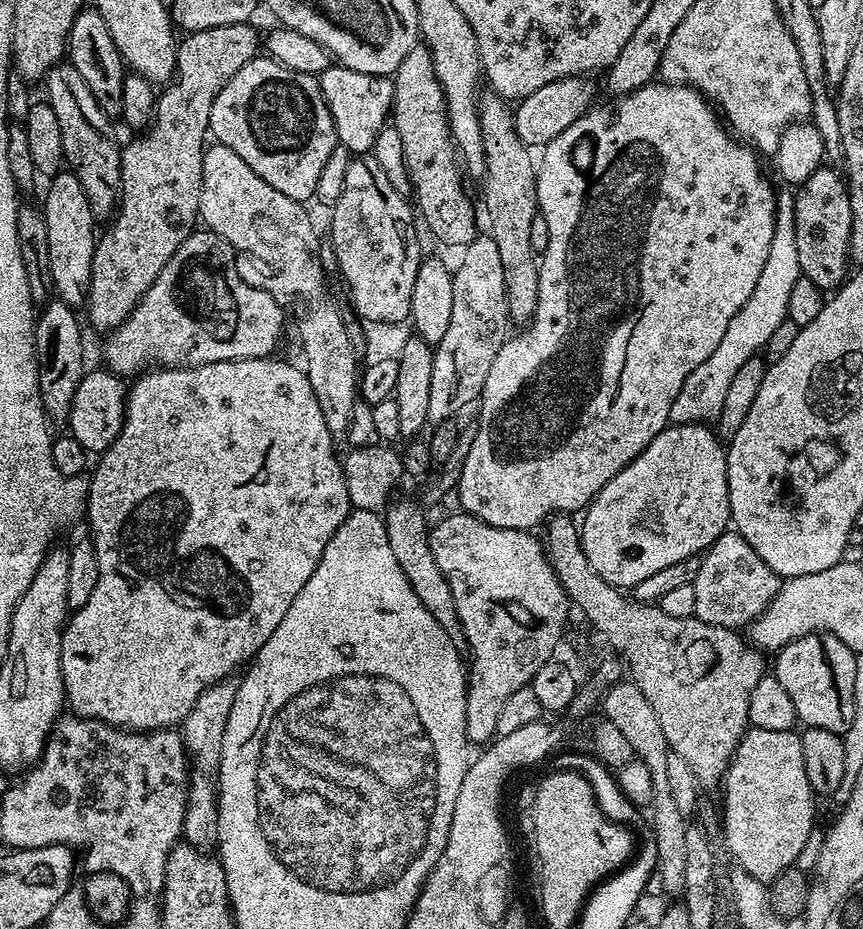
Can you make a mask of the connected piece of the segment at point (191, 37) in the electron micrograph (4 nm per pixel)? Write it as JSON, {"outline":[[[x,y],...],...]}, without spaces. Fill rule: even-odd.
{"outline":[[[251,23],[214,26],[206,30],[189,32],[176,45],[176,74],[170,83],[156,97],[156,114],[141,140],[125,143],[120,150],[120,194],[118,207],[114,212],[112,237],[101,235],[96,256],[92,259],[92,285],[86,297],[88,320],[101,334],[107,334],[118,327],[136,309],[136,304],[146,290],[158,278],[162,266],[170,262],[174,250],[186,242],[194,230],[200,215],[200,191],[202,190],[202,158],[210,129],[210,110],[214,98],[254,59],[262,48],[262,36],[252,29]]]}

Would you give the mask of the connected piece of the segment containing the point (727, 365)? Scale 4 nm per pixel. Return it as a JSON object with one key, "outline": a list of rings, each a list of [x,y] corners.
{"outline":[[[788,186],[781,187],[776,193],[776,217],[774,218],[774,238],[770,241],[770,254],[766,257],[766,266],[762,266],[762,275],[758,277],[758,282],[754,285],[746,306],[730,318],[730,326],[726,326],[726,335],[722,342],[718,342],[718,347],[686,382],[682,382],[682,390],[678,390],[678,398],[674,398],[674,406],[670,406],[669,421],[672,424],[704,424],[705,422],[715,421],[722,410],[722,402],[726,402],[726,393],[730,391],[730,382],[734,382],[734,377],[738,375],[739,368],[745,362],[750,362],[752,356],[757,355],[767,346],[767,340],[774,330],[788,319],[786,302],[790,302],[790,293],[794,282],[798,282],[800,277],[800,267],[798,266],[798,246],[794,238],[794,202],[796,201],[793,189]]]}

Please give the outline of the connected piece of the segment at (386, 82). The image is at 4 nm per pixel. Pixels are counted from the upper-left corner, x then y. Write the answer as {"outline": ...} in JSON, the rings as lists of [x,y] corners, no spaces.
{"outline":[[[333,63],[319,74],[322,98],[334,118],[334,130],[339,144],[346,146],[353,154],[371,153],[378,134],[389,123],[392,115],[392,103],[394,102],[394,86],[391,79],[386,76],[375,76],[374,74],[362,74],[358,70],[343,68],[338,63]]]}

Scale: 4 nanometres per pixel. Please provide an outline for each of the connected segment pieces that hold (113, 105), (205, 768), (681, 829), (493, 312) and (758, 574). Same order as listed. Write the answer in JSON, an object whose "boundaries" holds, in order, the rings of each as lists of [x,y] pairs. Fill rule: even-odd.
{"boundaries":[[[[86,6],[74,18],[74,26],[68,31],[67,63],[82,74],[86,86],[90,86],[90,94],[102,106],[102,110],[110,118],[122,117],[122,82],[126,75],[124,59],[120,57],[118,46],[114,46],[114,38],[110,38],[110,30],[106,26],[106,18],[94,6]]],[[[235,679],[220,680],[211,684],[202,694],[198,694],[198,702],[190,710],[190,714],[182,721],[184,750],[188,754],[188,801],[184,811],[183,839],[192,848],[212,850],[218,844],[218,781],[220,778],[220,759],[222,758],[222,738],[226,735],[226,718],[230,718],[230,709],[234,706],[234,694],[238,694],[238,683]]],[[[621,682],[608,688],[602,699],[603,719],[614,722],[618,731],[629,740],[632,754],[635,759],[642,761],[650,770],[650,782],[654,782],[654,798],[650,815],[652,815],[652,839],[657,850],[657,875],[663,890],[679,897],[685,888],[686,882],[686,838],[689,827],[686,826],[685,813],[675,805],[674,794],[666,782],[666,762],[670,749],[666,742],[666,734],[662,734],[662,725],[658,723],[658,714],[654,714],[654,706],[646,702],[646,694],[638,690],[638,686],[631,682]]],[[[478,234],[469,244],[463,245],[462,252],[464,257],[460,265],[455,265],[452,274],[454,306],[450,313],[450,326],[442,342],[434,345],[428,418],[428,424],[432,426],[456,418],[467,404],[475,405],[479,401],[482,386],[486,386],[486,374],[490,374],[490,365],[494,358],[498,358],[498,350],[502,350],[510,335],[498,246],[491,236]]],[[[726,530],[707,549],[700,559],[700,570],[695,580],[695,617],[708,625],[743,629],[764,612],[780,589],[781,579],[766,562],[754,553],[740,532]]]]}

